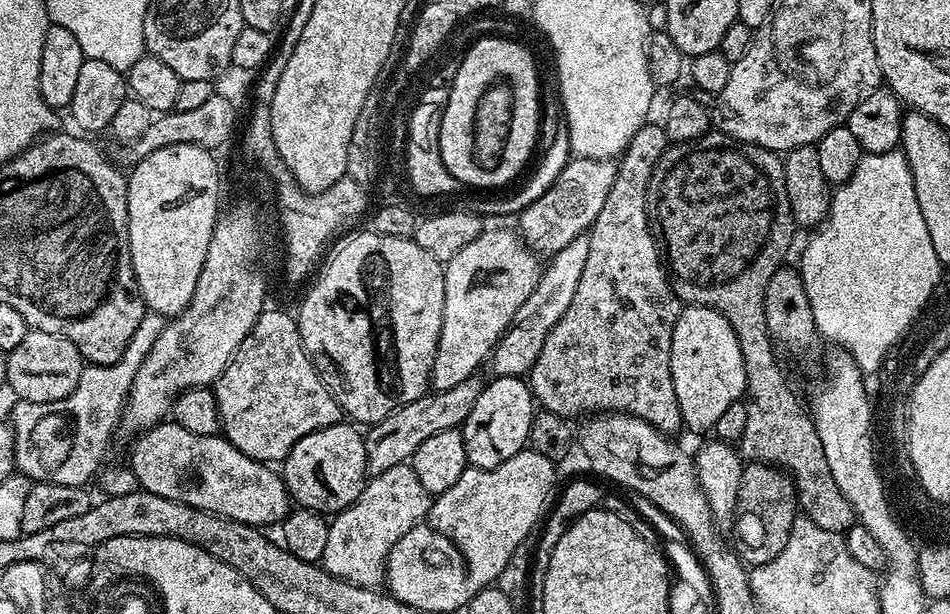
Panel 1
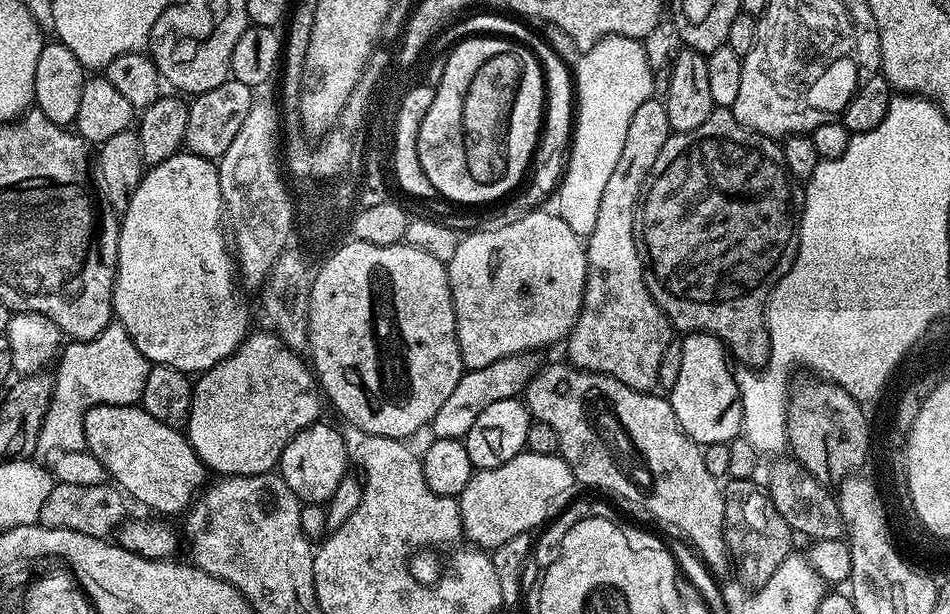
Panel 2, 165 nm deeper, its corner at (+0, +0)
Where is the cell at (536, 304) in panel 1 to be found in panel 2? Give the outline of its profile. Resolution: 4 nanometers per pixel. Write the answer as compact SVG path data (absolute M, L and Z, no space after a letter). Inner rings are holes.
M535 355L507 356L506 359L494 362L485 368L465 371L458 386L454 386L450 398L446 398L446 402L442 402L442 406L438 409L438 414L434 414L430 425L430 431L433 432L431 435L438 440L459 440L467 436L470 426L474 426L474 418L478 418L478 414L486 410L486 406L492 405L493 402L519 397L542 367L541 361L536 361L532 356Z

